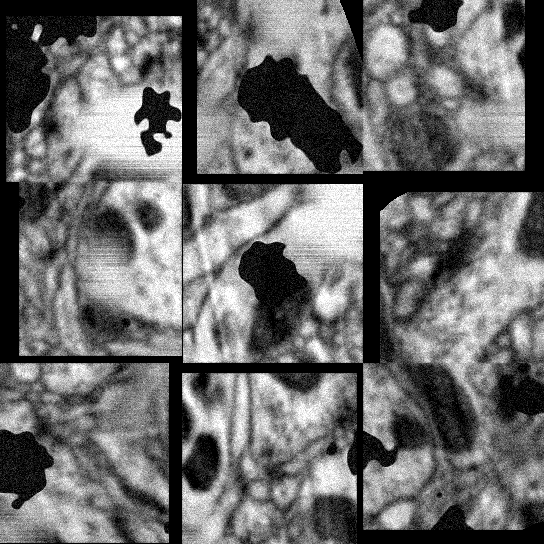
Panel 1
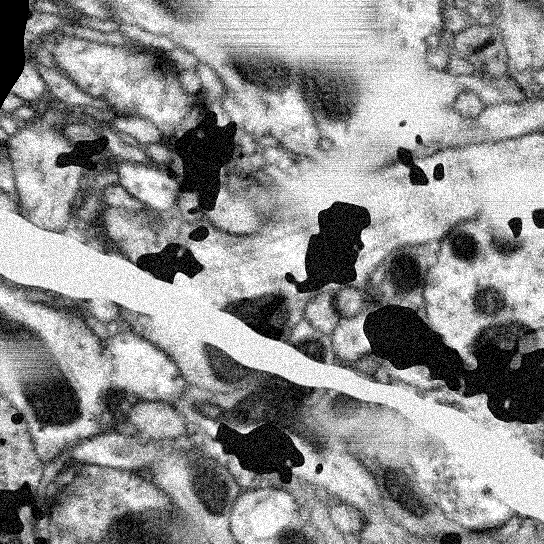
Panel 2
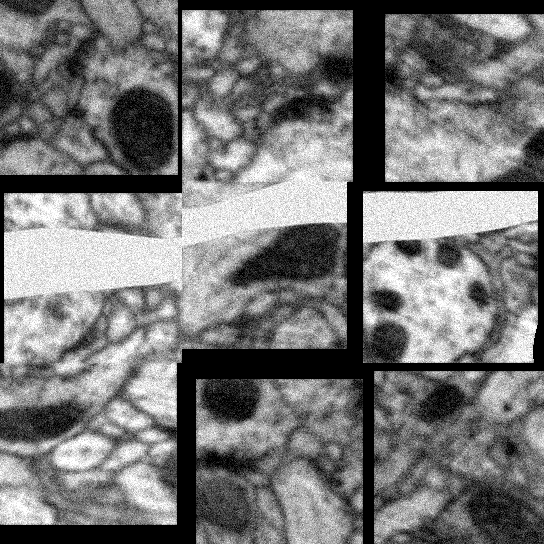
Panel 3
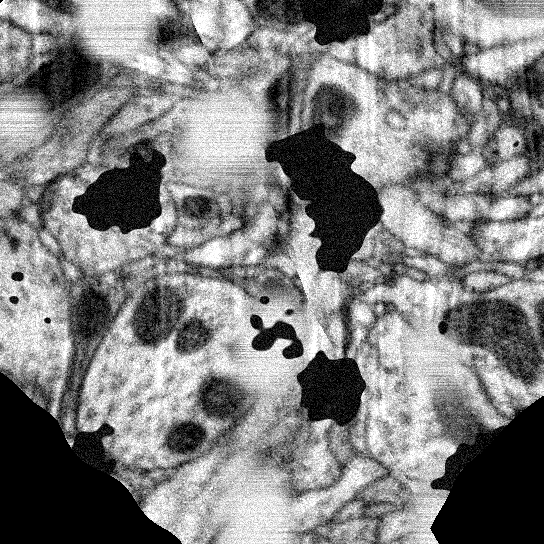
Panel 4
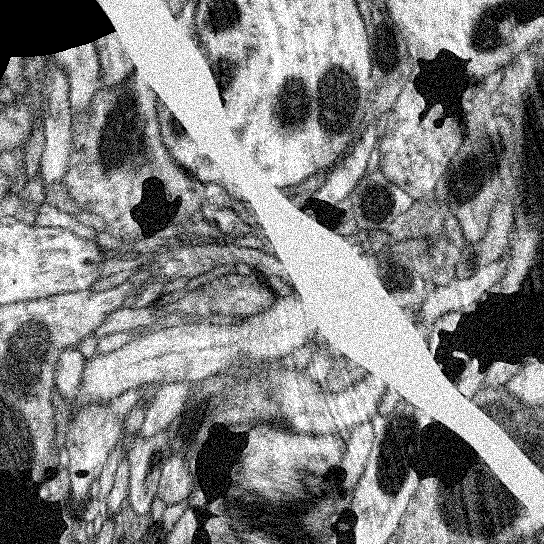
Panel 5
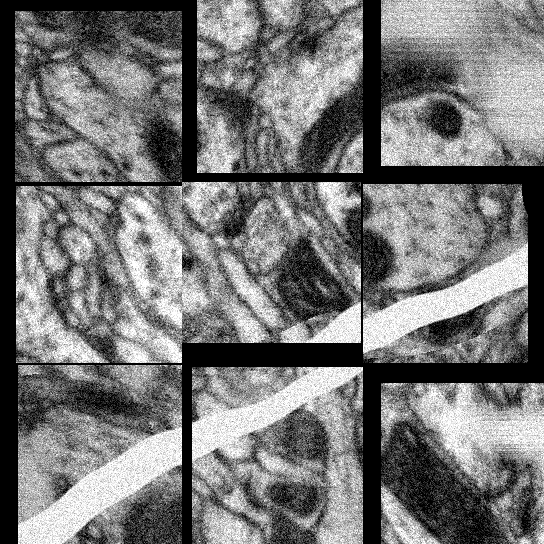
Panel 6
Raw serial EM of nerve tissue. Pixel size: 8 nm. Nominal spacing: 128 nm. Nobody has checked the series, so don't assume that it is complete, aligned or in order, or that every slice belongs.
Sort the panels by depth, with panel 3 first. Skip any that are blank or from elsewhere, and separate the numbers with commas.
3, 1, 6, 5, 4, 2

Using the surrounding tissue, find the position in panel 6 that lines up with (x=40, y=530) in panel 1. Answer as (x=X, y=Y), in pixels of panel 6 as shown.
(x=393, y=61)

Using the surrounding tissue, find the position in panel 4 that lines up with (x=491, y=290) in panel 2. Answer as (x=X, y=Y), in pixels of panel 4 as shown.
(x=196, y=345)

